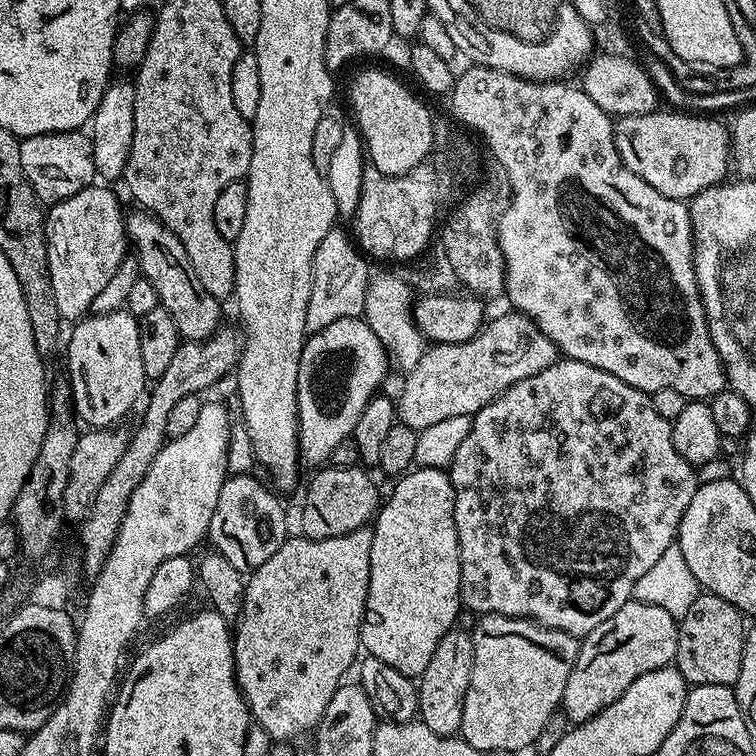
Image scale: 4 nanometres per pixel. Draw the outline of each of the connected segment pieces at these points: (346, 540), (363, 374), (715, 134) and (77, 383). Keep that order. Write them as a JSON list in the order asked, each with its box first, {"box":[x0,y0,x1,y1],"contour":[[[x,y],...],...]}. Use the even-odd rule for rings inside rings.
[{"box":[232,526,371,742],"contour":[[[365,526],[354,530],[350,534],[342,534],[341,536],[326,538],[325,540],[310,540],[303,534],[294,536],[285,539],[284,544],[278,546],[278,550],[274,550],[274,554],[270,554],[270,558],[266,558],[266,562],[262,562],[262,566],[258,566],[247,577],[244,586],[244,605],[240,611],[239,620],[235,621],[234,635],[232,637],[232,653],[236,663],[236,681],[245,702],[248,704],[251,719],[255,723],[260,724],[262,730],[266,730],[266,734],[270,734],[273,741],[276,742],[293,742],[292,740],[306,735],[307,732],[309,735],[316,725],[319,724],[322,714],[330,702],[330,698],[334,698],[337,688],[340,687],[342,681],[347,677],[344,675],[351,668],[353,671],[354,665],[362,652],[360,627],[362,626],[364,611],[366,610],[366,598],[368,597],[368,587],[370,586],[371,527]]]},{"box":[298,316,389,466],"contour":[[[351,316],[330,322],[330,326],[311,333],[305,339],[302,358],[298,362],[298,446],[300,459],[305,465],[320,466],[331,461],[334,446],[351,437],[358,418],[362,418],[362,410],[366,410],[369,400],[381,391],[380,383],[387,378],[388,368],[389,349],[361,317]]]},{"box":[612,110,734,201],"contour":[[[657,110],[646,114],[630,114],[621,116],[615,121],[612,133],[618,154],[622,162],[634,174],[642,178],[642,182],[650,182],[658,194],[666,194],[666,198],[691,201],[702,190],[712,188],[721,183],[730,172],[734,160],[734,149],[729,129],[719,124],[718,119],[708,114],[689,114],[687,111]]]},{"box":[66,310,146,429],"contour":[[[127,310],[88,314],[71,325],[72,337],[67,337],[68,373],[66,378],[72,389],[74,411],[81,421],[88,423],[89,429],[111,429],[119,425],[120,419],[141,403],[146,392],[146,377],[142,370],[142,342],[140,341],[140,321]]]}]

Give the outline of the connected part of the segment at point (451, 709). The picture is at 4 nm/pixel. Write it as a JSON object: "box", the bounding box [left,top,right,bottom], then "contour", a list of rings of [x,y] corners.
{"box":[417,628,473,735],"contour":[[[453,628],[442,636],[430,665],[417,683],[417,713],[419,721],[436,734],[457,735],[462,722],[462,706],[469,688],[470,671],[473,670],[473,640],[465,629]]]}

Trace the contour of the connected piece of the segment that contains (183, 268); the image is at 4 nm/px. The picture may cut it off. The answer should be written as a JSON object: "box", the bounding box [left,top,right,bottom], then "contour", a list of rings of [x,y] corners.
{"box":[126,210,221,341],"contour":[[[147,210],[136,211],[140,212],[127,213],[126,227],[129,241],[134,245],[135,258],[140,264],[141,277],[158,290],[160,307],[174,318],[174,326],[178,326],[185,341],[208,340],[221,327],[221,301],[208,293],[206,286],[202,286],[198,274],[194,274],[194,266],[190,266],[190,257],[174,233],[155,214]]]}

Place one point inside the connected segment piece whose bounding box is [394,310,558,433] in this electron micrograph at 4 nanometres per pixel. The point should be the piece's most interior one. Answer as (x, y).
(451, 380)

